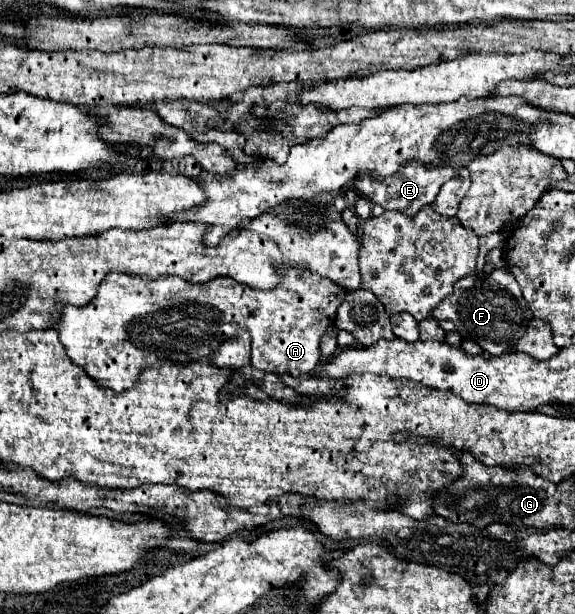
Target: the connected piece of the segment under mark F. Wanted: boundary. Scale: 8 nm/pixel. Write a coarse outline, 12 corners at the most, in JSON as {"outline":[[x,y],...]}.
{"outline":[[513,273],[467,275],[431,311],[495,357],[533,319]]}

